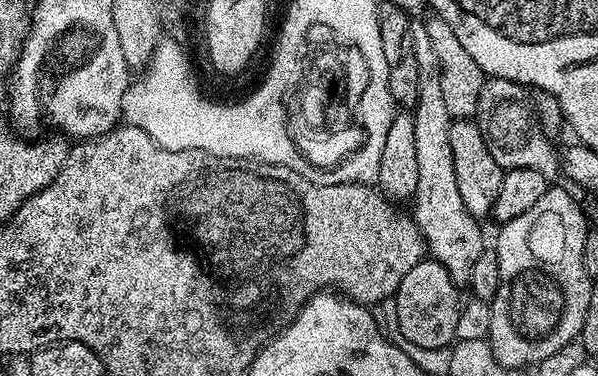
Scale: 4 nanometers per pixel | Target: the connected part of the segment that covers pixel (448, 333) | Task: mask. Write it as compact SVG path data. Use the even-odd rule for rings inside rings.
M425 259L406 274L394 298L396 324L402 335L420 347L446 348L456 341L461 290L442 263Z

